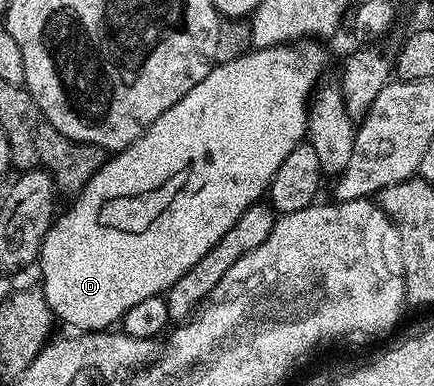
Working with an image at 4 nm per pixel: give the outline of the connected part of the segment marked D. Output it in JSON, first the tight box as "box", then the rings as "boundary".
{"box":[39,39,325,331],"boundary":[[[305,39],[297,44],[267,45],[243,53],[230,62],[214,65],[207,79],[203,79],[203,83],[195,83],[195,87],[191,87],[191,91],[187,91],[187,95],[183,95],[183,99],[179,99],[175,107],[167,107],[167,111],[163,111],[163,115],[159,115],[159,119],[155,119],[155,123],[151,123],[151,127],[143,131],[138,141],[110,156],[105,165],[95,171],[93,178],[74,200],[78,201],[62,217],[60,214],[54,220],[43,239],[39,258],[39,288],[58,322],[66,321],[67,324],[74,325],[72,328],[77,331],[105,331],[116,326],[122,315],[135,307],[135,303],[168,293],[175,279],[187,275],[187,271],[191,271],[191,267],[195,267],[195,263],[199,263],[199,259],[203,259],[203,255],[207,255],[207,251],[211,251],[211,247],[215,247],[215,243],[219,243],[219,239],[223,239],[223,235],[227,235],[227,231],[235,227],[235,219],[239,219],[239,215],[243,215],[247,207],[258,204],[268,194],[269,180],[275,175],[275,171],[279,171],[283,159],[287,159],[287,155],[291,155],[291,151],[295,151],[295,147],[306,140],[311,98],[322,80],[321,72],[325,69],[325,49],[321,45],[324,44],[313,39]]]}

